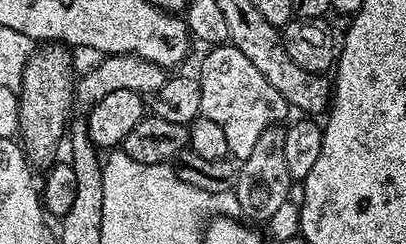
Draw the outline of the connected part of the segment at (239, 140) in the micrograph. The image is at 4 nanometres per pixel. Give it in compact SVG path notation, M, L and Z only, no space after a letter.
M224 44L208 49L206 53L197 71L201 84L201 115L214 120L225 131L230 157L242 160L253 152L263 132L284 121L282 118L289 113L289 107L281 92L277 92L261 72L257 72L236 46Z

